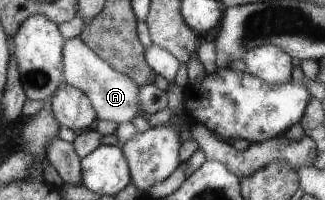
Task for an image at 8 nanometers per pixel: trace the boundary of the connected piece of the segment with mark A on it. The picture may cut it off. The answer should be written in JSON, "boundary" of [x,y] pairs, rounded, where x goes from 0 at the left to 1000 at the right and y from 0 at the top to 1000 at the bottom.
{"boundary":[[[246,180],[203,195],[191,275],[194,390],[209,425],[252,455],[277,500],[298,595],[348,605],[366,625],[400,605],[418,575],[440,575],[422,490],[428,430],[397,380],[375,375],[372,360],[342,340],[323,300],[314,300],[246,195]]]}

